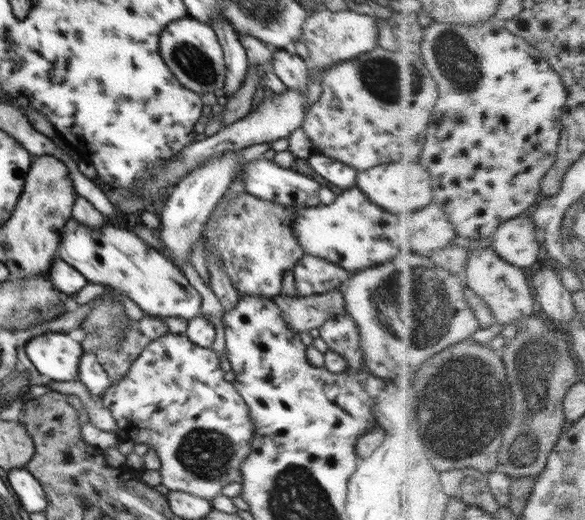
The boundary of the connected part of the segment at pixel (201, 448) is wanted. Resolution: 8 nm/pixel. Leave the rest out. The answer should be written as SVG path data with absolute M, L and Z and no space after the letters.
M183 332L178 334L166 333L164 336L156 337L156 339L150 341L150 344L142 353L136 357L128 374L124 378L120 379L116 385L112 385L102 394L102 404L110 410L113 414L116 424L118 424L119 439L124 441L132 441L133 443L143 443L149 446L151 450L156 452L158 459L161 463L161 469L159 470L162 475L162 485L168 488L170 491L182 491L192 494L194 496L200 496L207 502L212 504L212 500L216 496L222 494L224 487L234 482L242 483L241 465L244 460L247 460L247 456L252 453L252 440L254 438L255 426L250 419L250 409L246 404L246 401L240 396L236 387L232 382L224 379L224 370L220 366L220 360L218 354L211 348L206 348L197 344L194 344Z

